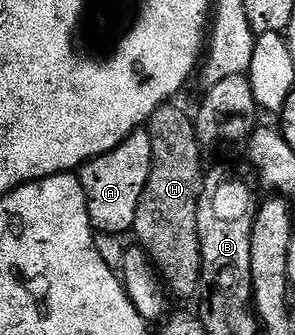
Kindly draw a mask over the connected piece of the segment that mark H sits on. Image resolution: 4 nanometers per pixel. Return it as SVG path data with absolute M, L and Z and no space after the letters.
M176 103L161 105L146 125L154 143L150 179L138 203L136 228L139 248L148 254L157 274L169 290L192 297L202 289L202 251L198 239L198 203L204 189L206 164L196 134L196 122Z

